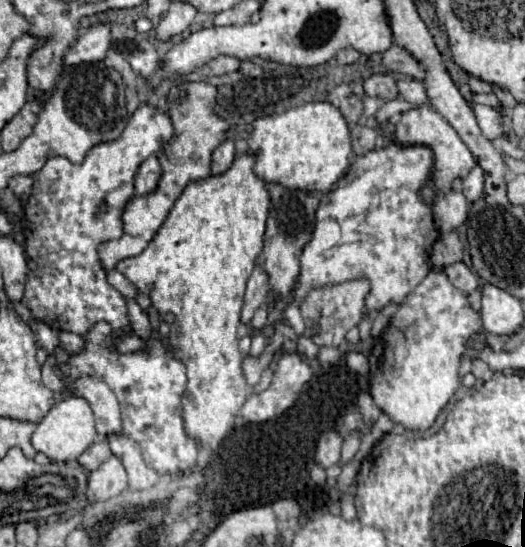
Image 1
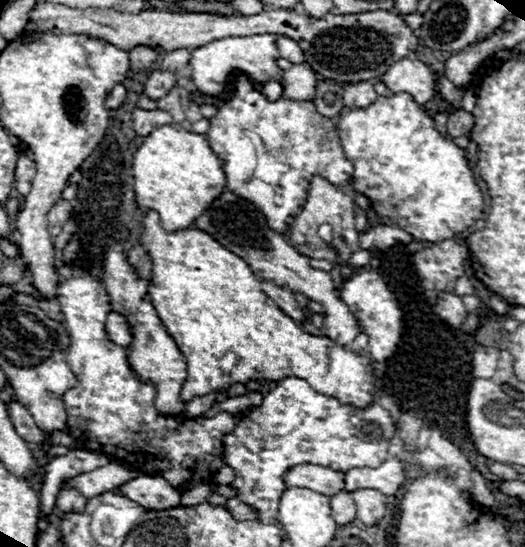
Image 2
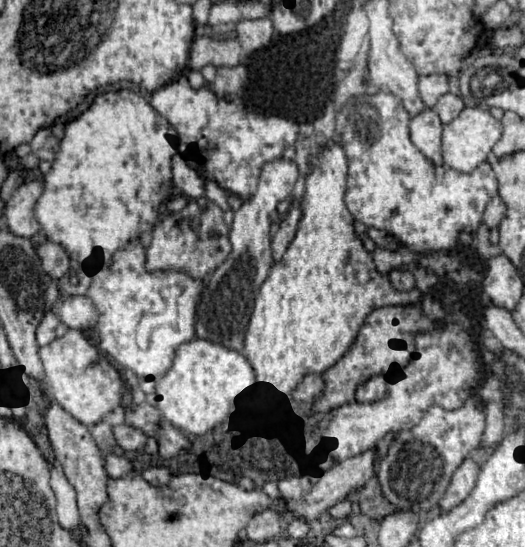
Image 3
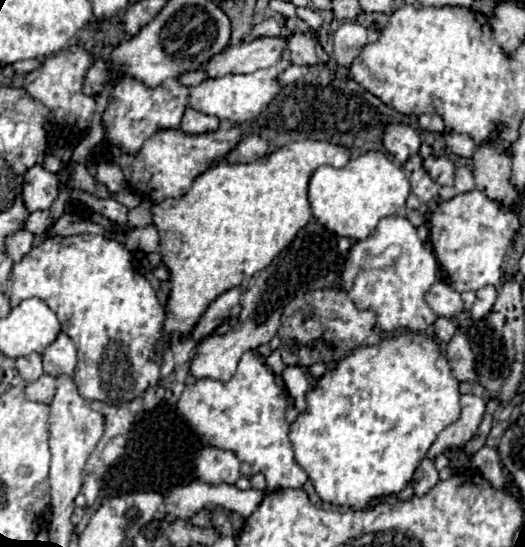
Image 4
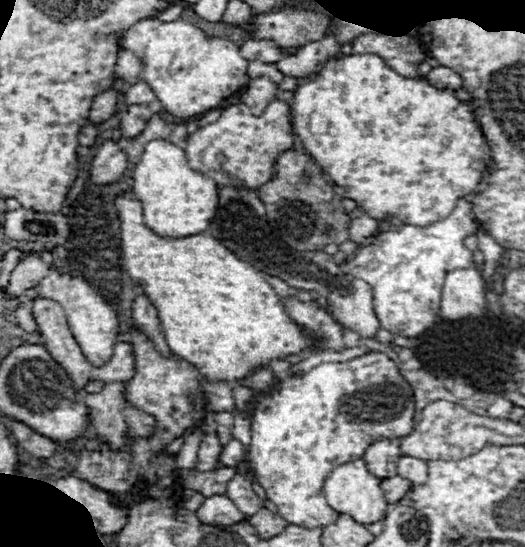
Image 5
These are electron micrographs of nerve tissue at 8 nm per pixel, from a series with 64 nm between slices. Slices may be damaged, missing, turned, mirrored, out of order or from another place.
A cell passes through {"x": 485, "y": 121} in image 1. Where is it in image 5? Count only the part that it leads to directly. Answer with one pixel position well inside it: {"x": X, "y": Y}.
{"x": 212, "y": 5}

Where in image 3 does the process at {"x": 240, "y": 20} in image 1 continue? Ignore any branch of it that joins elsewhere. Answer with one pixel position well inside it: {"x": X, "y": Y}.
{"x": 265, "y": 525}

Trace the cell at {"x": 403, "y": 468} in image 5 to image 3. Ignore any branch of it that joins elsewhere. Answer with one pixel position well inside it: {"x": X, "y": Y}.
{"x": 431, "y": 87}

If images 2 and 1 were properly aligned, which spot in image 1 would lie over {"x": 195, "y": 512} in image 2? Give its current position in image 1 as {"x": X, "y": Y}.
{"x": 21, "y": 328}

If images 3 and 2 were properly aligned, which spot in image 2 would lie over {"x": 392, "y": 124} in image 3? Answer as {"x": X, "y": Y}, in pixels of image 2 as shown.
{"x": 350, "y": 450}

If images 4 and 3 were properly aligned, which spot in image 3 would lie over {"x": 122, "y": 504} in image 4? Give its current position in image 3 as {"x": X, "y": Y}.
{"x": 314, "y": 9}

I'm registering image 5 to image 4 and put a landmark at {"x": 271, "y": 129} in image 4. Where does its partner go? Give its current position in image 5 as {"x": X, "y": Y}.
{"x": 118, "y": 289}

